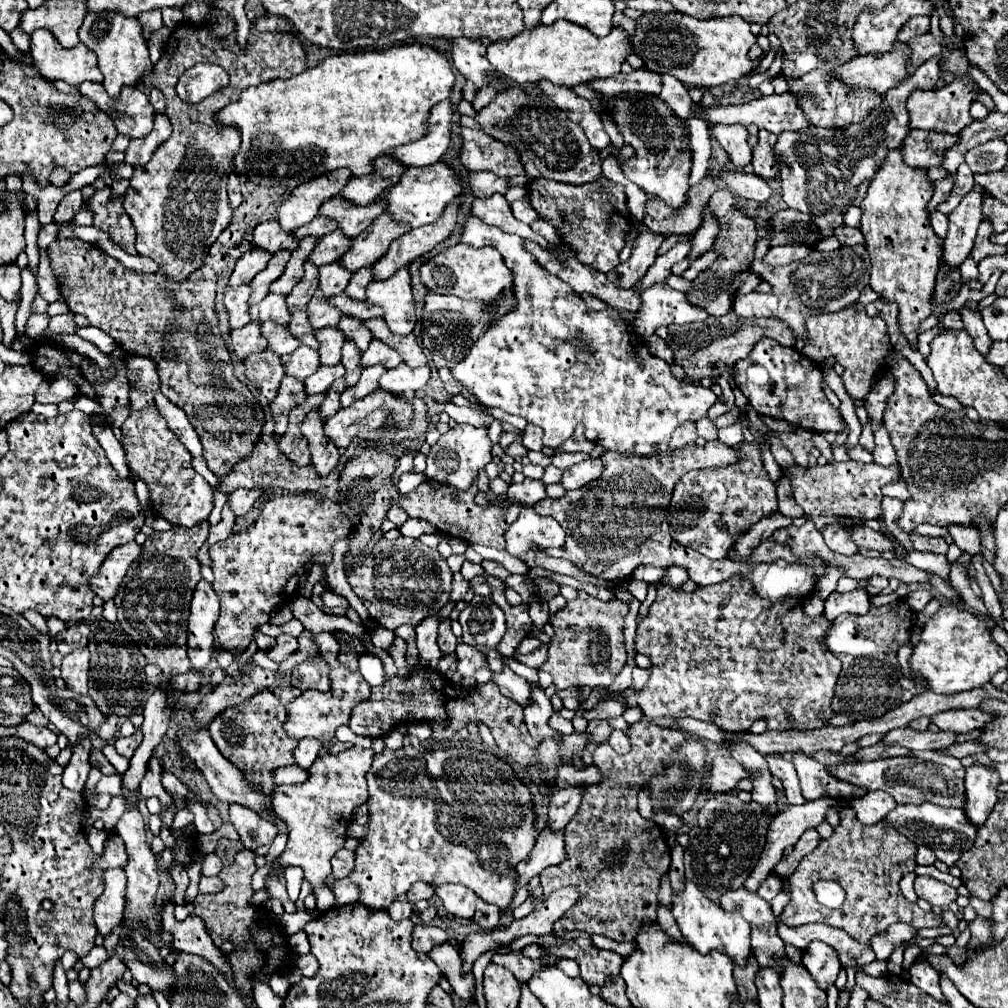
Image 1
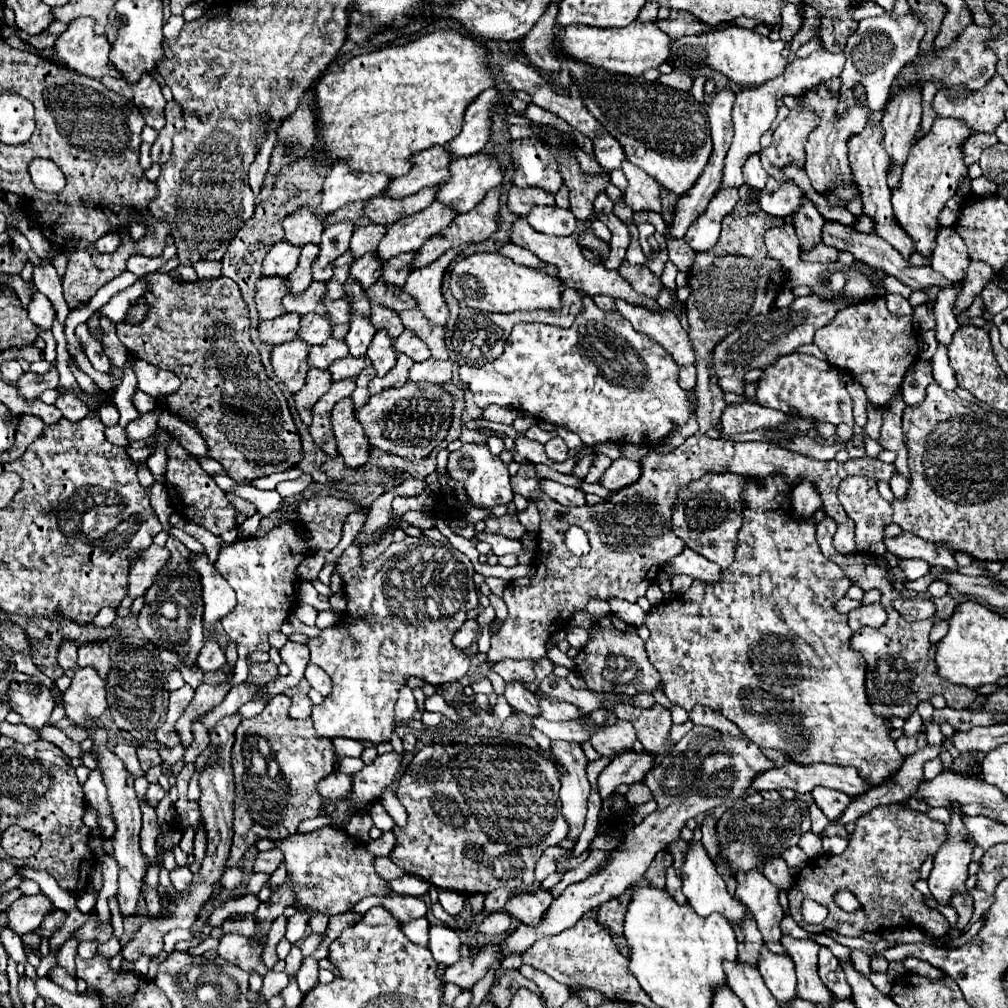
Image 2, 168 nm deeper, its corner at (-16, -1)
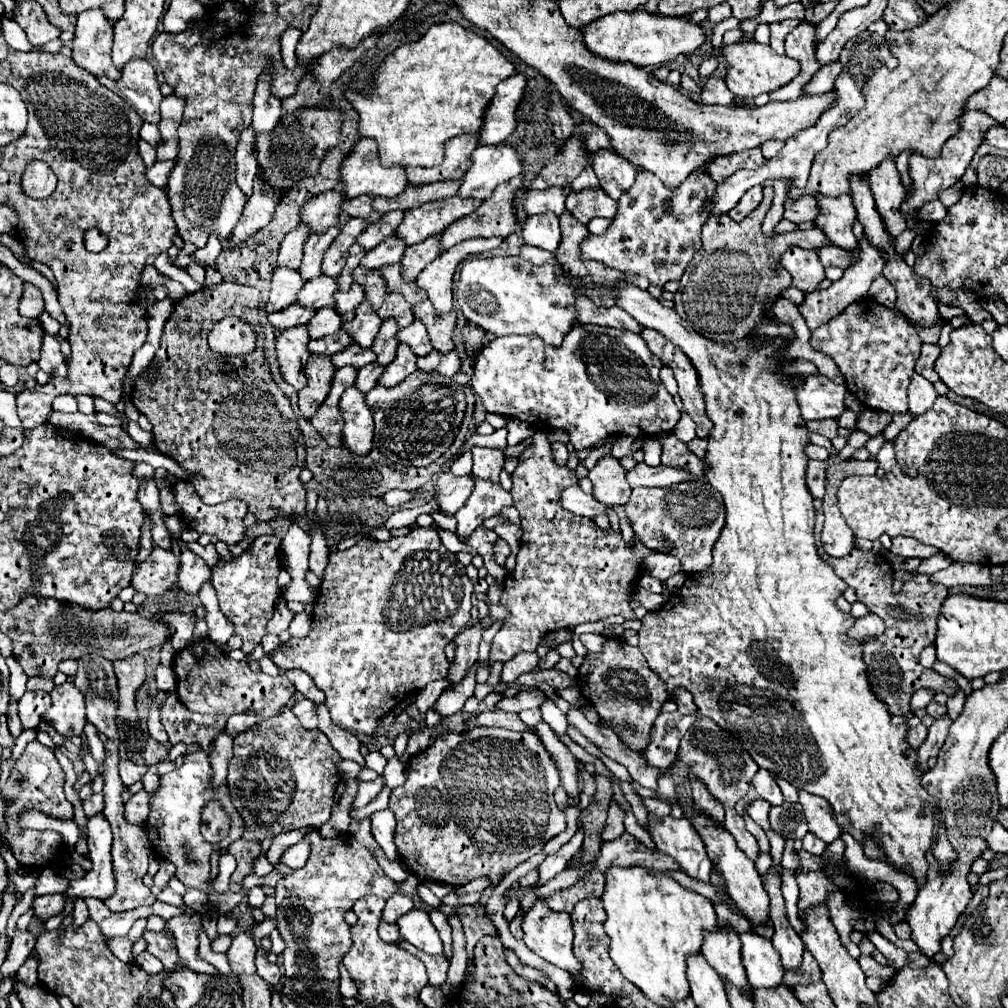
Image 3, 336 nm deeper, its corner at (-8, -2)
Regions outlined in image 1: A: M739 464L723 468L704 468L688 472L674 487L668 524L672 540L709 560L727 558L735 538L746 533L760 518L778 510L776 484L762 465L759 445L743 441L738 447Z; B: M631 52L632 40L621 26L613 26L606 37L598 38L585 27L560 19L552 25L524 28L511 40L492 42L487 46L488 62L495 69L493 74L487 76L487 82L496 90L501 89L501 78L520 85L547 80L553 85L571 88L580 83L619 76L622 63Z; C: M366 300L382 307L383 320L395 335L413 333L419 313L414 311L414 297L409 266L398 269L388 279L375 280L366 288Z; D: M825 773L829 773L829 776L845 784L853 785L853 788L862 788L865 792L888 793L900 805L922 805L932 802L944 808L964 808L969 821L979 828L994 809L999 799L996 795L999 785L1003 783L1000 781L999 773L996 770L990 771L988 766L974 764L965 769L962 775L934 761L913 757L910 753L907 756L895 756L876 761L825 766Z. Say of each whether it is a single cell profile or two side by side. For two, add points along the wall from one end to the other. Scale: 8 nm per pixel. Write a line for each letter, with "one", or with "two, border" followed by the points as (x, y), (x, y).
A: one
B: one
C: one
D: two, border (963, 775), (962, 779), (965, 790), (964, 807)

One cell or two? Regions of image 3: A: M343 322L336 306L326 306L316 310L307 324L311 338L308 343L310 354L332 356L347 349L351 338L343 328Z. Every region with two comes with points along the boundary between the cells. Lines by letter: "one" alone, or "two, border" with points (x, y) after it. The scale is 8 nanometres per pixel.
A: two, border (342, 328), (326, 334), (311, 339)

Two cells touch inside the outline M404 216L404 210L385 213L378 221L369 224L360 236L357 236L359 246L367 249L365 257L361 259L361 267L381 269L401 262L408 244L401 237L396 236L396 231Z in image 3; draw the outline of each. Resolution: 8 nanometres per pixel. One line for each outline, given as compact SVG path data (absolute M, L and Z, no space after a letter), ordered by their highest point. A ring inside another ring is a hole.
M404 210L392 211L381 215L378 221L369 224L369 227L357 236L357 243L364 249L371 250L378 247L379 243L383 243L388 237L396 234L397 227L404 220Z
M396 234L391 235L378 247L367 250L364 258L361 259L360 266L366 269L381 269L394 263L399 263L403 259L408 244Z

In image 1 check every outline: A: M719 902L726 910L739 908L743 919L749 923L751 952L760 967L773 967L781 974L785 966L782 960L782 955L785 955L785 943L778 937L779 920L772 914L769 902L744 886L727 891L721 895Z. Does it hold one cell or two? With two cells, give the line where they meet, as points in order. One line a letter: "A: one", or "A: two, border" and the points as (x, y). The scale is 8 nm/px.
A: one

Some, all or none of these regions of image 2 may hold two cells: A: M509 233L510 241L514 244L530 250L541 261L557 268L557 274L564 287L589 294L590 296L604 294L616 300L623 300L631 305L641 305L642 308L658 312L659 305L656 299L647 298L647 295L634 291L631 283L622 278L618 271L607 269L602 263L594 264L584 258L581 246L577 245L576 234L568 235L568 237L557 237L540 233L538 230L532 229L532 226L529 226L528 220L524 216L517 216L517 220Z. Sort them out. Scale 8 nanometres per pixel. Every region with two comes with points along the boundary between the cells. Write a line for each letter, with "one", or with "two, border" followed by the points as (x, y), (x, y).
A: one

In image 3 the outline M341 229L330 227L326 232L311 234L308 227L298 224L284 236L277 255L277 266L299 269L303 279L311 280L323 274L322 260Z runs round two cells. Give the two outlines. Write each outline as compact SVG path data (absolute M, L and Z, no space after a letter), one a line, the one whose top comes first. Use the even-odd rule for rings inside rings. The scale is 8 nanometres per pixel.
M298 224L284 236L277 255L277 266L299 269L303 258L304 244L308 242L311 231L308 227Z
M333 226L326 232L309 235L308 242L304 244L303 258L299 267L303 279L311 280L323 274L321 265L324 254L332 246L340 231L341 229Z

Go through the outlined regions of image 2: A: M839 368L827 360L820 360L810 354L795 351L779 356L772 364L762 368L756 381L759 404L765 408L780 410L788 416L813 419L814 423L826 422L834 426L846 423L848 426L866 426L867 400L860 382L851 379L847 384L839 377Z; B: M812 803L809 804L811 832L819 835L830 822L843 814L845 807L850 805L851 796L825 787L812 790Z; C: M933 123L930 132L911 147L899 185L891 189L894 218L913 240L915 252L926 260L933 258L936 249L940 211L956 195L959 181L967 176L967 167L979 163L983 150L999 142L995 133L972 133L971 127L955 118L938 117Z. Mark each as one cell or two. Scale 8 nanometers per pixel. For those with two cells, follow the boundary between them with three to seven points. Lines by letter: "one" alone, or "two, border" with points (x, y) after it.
A: two, border (845, 384), (845, 390), (852, 400), (852, 416), (855, 424)
B: two, border (813, 800), (821, 811), (830, 821)
C: two, border (972, 133), (962, 143), (961, 147), (963, 164), (966, 167)

